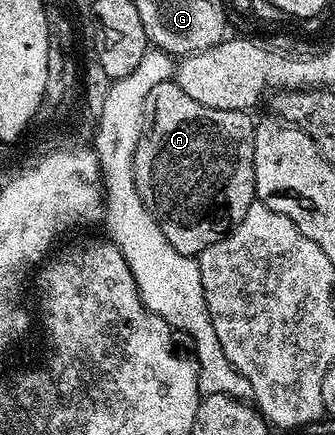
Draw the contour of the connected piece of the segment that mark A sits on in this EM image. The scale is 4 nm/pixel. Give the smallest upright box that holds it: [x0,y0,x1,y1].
[134,81,256,257]

